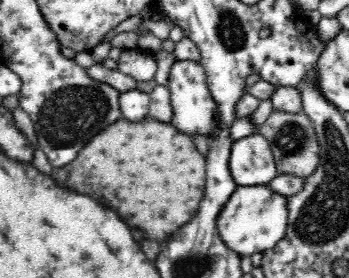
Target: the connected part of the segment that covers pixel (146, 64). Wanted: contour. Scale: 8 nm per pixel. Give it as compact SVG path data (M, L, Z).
M123 49L117 60L117 69L138 82L152 80L156 74L154 53L136 49Z

